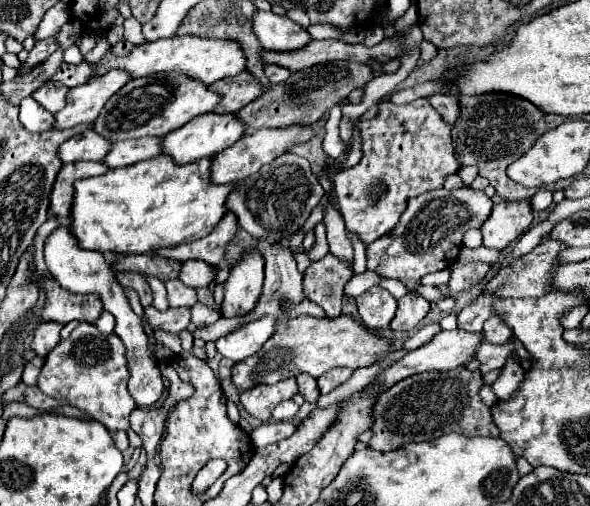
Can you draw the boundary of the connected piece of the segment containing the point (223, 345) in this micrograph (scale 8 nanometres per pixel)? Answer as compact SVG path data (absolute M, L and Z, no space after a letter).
M262 318L256 322L250 322L246 326L240 326L238 330L218 338L216 350L234 362L240 362L252 354L256 354L262 344L274 334L274 318Z

